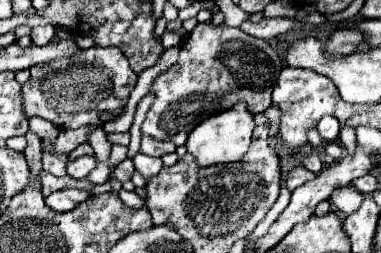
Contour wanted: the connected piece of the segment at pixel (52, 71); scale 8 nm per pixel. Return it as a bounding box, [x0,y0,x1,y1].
[22,48,136,128]

